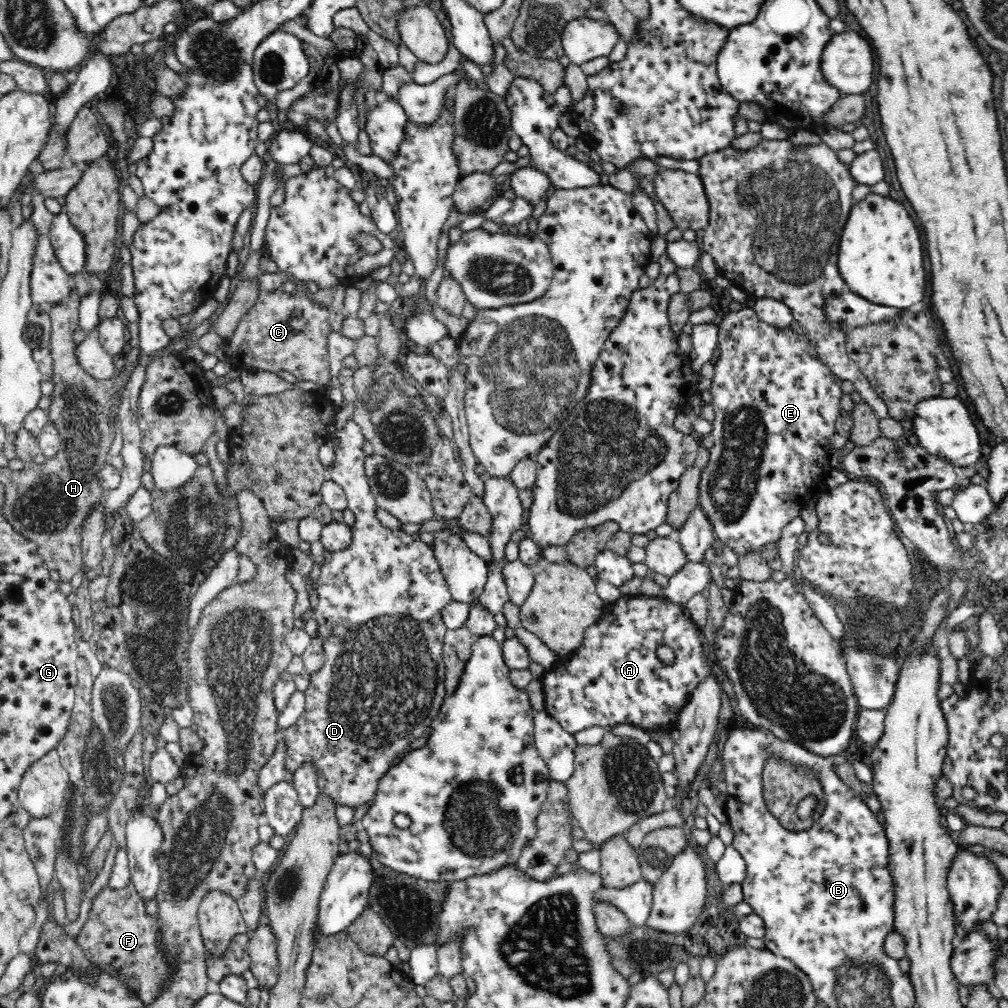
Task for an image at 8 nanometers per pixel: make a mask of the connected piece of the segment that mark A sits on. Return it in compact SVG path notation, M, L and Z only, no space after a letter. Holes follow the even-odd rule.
M620 596L613 602L605 603L602 618L586 628L582 644L574 652L560 657L550 670L544 669L539 678L544 694L544 710L573 735L592 726L604 728L615 724L642 728L649 736L671 734L678 722L678 714L692 691L711 672L708 659L710 650L702 629L693 621L690 611L679 605L675 596ZM660 646L670 647L674 651L676 658L670 666L660 662L657 655Z

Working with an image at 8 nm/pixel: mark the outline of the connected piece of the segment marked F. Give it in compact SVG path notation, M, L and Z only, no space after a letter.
M130 882L126 888L117 891L104 887L98 892L91 901L88 920L75 940L91 963L116 968L125 985L145 1004L150 1004L160 994L160 986L168 977L168 960L164 959L162 949L156 943L158 930L158 919L146 914L146 904Z

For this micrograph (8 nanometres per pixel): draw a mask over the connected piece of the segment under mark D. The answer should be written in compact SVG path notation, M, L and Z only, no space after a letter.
M352 419L348 420L340 429L337 429L333 436L334 442L334 462L325 467L325 476L334 482L337 482L343 489L347 498L347 507L355 514L355 524L351 527L352 540L348 548L325 552L324 562L321 566L320 577L315 582L315 590L317 591L318 604L314 610L313 618L317 622L317 636L322 643L324 649L324 664L320 670L310 673L309 685L303 691L305 695L305 706L301 715L288 728L278 730L279 741L284 741L285 745L285 762L284 769L294 774L296 770L300 770L302 766L311 764L316 770L317 786L322 794L326 794L335 806L348 806L354 808L362 806L362 804L370 803L377 792L378 782L390 771L394 760L401 755L408 753L411 744L424 735L431 722L438 714L442 706L444 698L447 697L445 689L445 664L442 661L442 646L445 643L445 634L447 626L442 620L442 609L453 599L450 589L440 573L438 561L436 561L433 549L427 543L417 539L412 539L412 535L406 534L400 530L392 530L380 524L376 519L374 512L378 510L378 505L374 501L374 495L370 491L368 479L364 475L364 458L367 454L363 449L365 441L360 431L360 426Z

